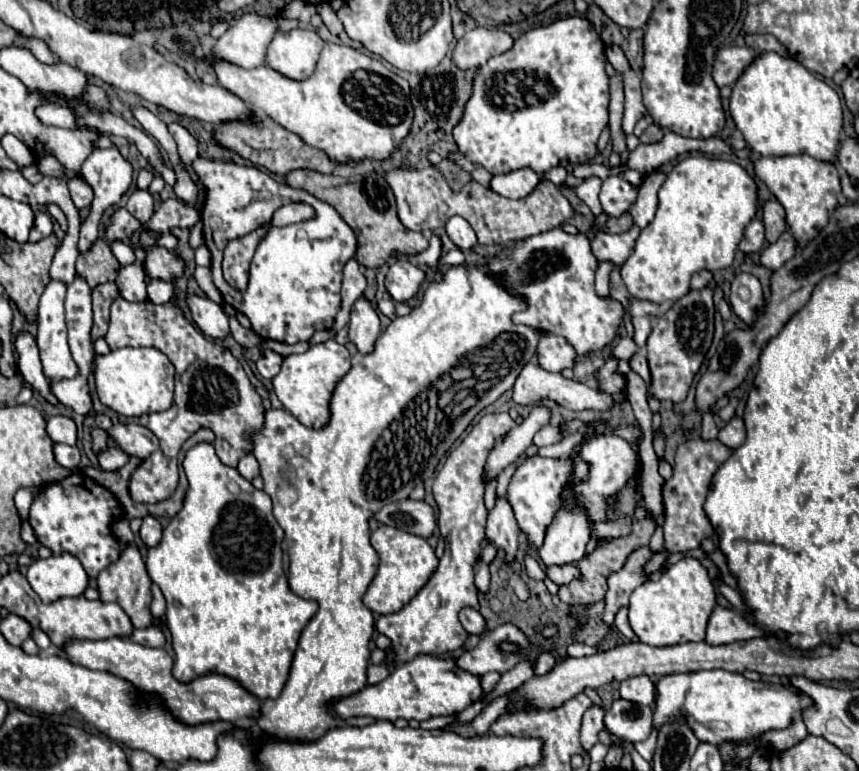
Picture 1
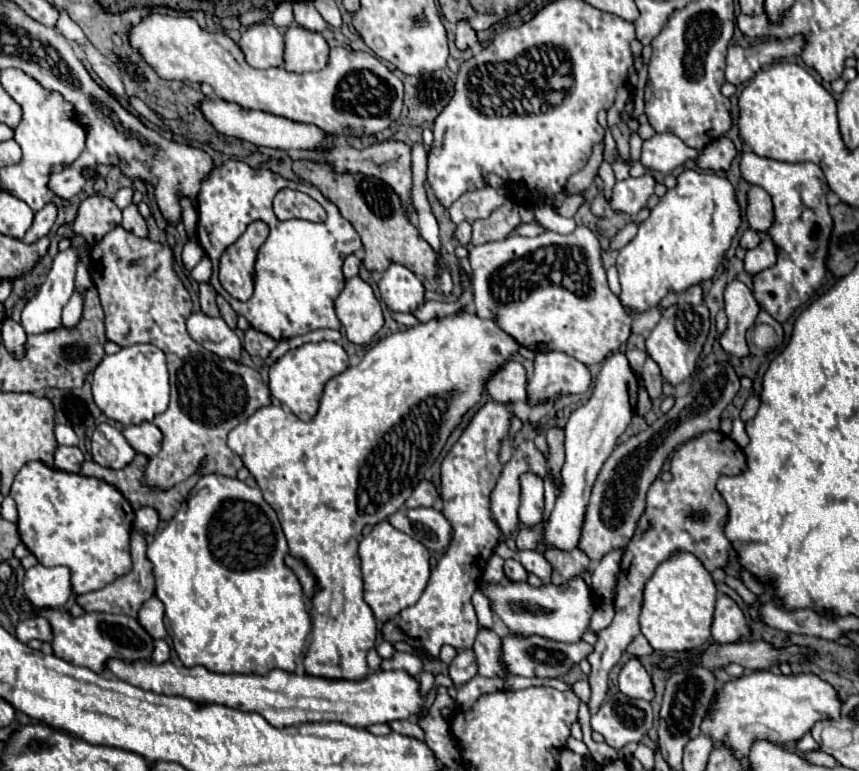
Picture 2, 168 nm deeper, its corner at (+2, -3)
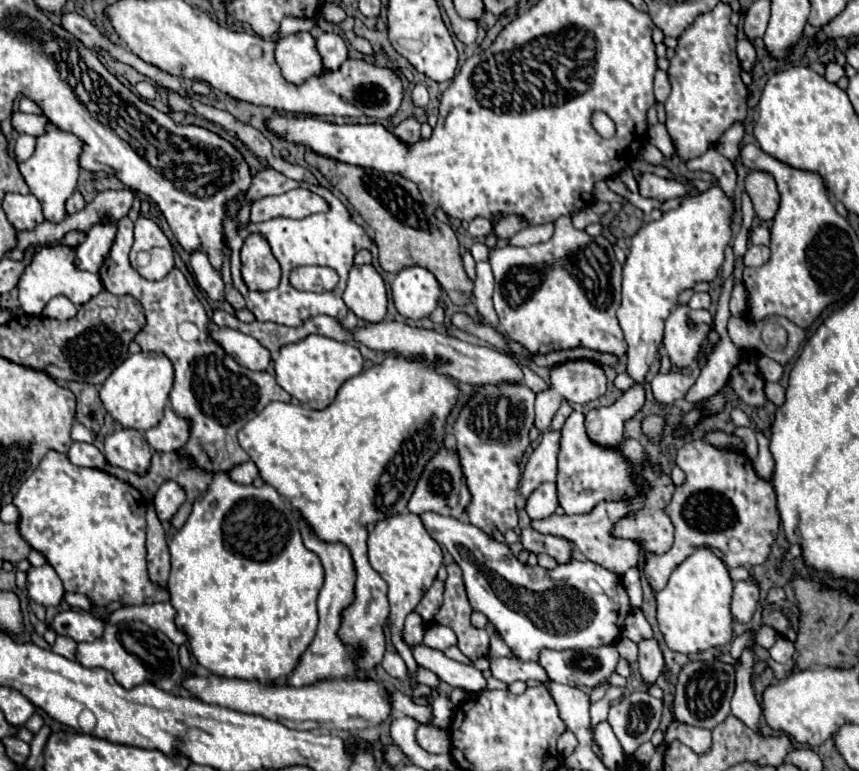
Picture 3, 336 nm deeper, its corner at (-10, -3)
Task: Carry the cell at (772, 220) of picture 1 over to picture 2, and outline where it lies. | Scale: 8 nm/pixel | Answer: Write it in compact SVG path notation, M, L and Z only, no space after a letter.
M750 185L748 189L748 207L746 207L746 219L748 225L754 231L768 231L768 227L774 221L774 207L772 207L772 199L770 195L758 187L758 185Z

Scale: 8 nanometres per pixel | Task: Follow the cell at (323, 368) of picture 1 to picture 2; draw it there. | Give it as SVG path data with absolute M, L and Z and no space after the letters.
M318 341L318 343L304 343L270 365L270 393L282 405L286 405L298 419L310 421L318 413L318 405L322 399L324 383L328 383L334 375L340 375L348 367L348 355L342 345L334 341Z

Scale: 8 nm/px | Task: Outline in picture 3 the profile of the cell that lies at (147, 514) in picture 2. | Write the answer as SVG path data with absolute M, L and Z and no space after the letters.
M166 481L156 497L154 497L154 507L156 507L156 515L160 521L170 521L174 517L174 513L178 511L178 507L184 503L186 493L182 491L180 485L176 485L174 481Z

